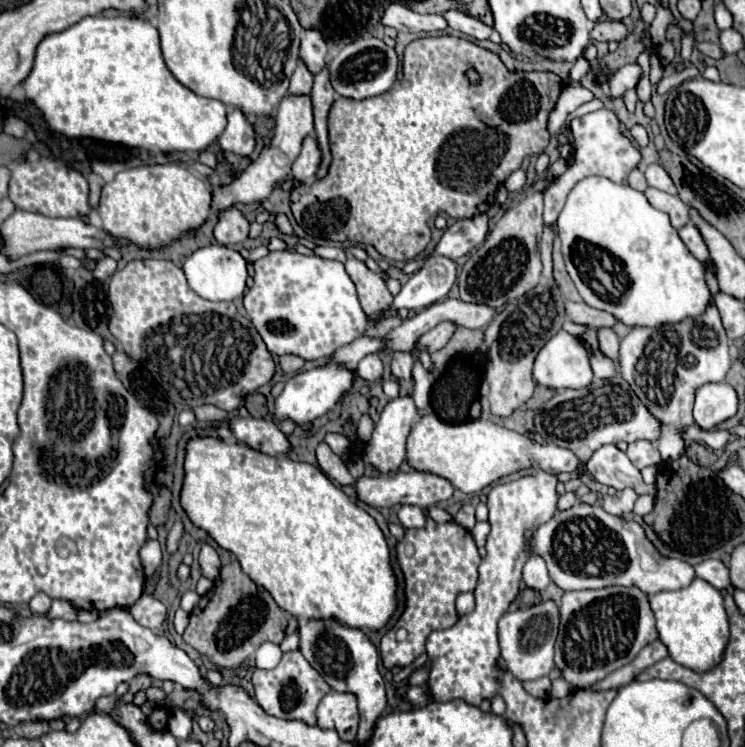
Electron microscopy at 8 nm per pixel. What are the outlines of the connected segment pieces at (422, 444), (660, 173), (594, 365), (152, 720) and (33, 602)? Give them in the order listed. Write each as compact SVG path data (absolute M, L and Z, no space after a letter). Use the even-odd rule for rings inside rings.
M429 414L421 416L419 422L411 428L407 438L407 464L419 472L435 472L445 480L451 480L451 484L465 494L475 494L497 478L513 474L531 464L537 464L549 474L559 474L575 470L579 460L571 450L559 448L555 444L531 442L527 436L497 426L489 420L473 420L469 424L453 426Z
M651 164L645 170L645 178L647 178L649 186L653 186L657 190L663 190L663 192L669 192L669 194L677 194L677 188L675 188L673 180L669 178L669 174L659 164Z
M595 352L591 354L591 370L597 378L611 378L615 374L615 366L609 358L605 358L601 352Z
M155 708L155 712L149 716L149 726L153 730L165 730L167 728L167 718L169 718L169 712L165 708Z
M35 594L31 600L29 600L29 608L33 614L47 614L49 608L51 608L51 598L47 594Z

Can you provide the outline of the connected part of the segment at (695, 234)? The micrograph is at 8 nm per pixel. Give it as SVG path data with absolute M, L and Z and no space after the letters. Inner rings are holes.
M691 222L685 224L685 226L679 230L679 236L681 236L681 240L685 242L685 246L691 250L691 254L693 254L697 260L701 260L701 262L709 260L707 244L705 244L699 228L695 228L695 224L691 224Z

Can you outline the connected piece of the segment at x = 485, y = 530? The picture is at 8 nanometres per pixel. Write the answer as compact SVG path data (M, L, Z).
M477 522L477 524L473 526L471 534L473 534L475 544L479 546L481 554L485 554L485 552L483 552L483 548L485 548L485 538L487 538L487 534L489 534L489 522Z

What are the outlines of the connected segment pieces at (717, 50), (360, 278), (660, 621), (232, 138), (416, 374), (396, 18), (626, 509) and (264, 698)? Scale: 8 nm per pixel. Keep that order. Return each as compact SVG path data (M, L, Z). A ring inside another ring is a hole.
M703 42L703 44L697 44L697 48L701 50L701 54L705 54L705 56L709 56L713 60L721 60L725 56L725 52L723 52L723 48L719 44L707 44L707 42Z
M349 258L345 262L345 270L347 274L351 276L353 284L357 286L357 294L359 294L359 302L365 310L365 314L369 318L375 318L375 320L381 320L385 316L391 316L393 310L391 310L391 292L387 290L385 282L375 274L371 272L361 260L357 258Z
M695 578L687 588L677 592L659 592L649 596L649 602L657 620L659 640L669 648L669 656L677 664L697 672L705 672L719 664L729 640L729 622L723 594L715 586L707 584L703 578Z
M227 110L227 126L221 132L217 144L223 152L233 152L239 156L249 156L255 148L253 128L241 110Z
M417 362L415 368L413 368L413 384L415 384L415 390L413 390L415 404L417 404L418 409L425 410L427 406L430 406L429 397L433 382L425 374L421 362Z
M389 4L383 12L381 22L385 26L393 26L399 32L435 32L447 28L447 22L439 14L417 14L411 8L403 8L403 4Z
M625 488L625 490L617 492L615 496L605 494L605 496L603 496L603 508L605 508L607 512L611 512L611 514L621 516L621 514L629 514L629 512L633 512L633 504L635 504L635 500L637 500L635 490L633 490L633 488Z
M299 650L283 654L279 666L273 670L255 670L253 686L255 686L255 700L267 714L285 720L303 720L309 726L317 724L315 718L317 704L331 690L327 682L309 666L309 662L303 658Z

